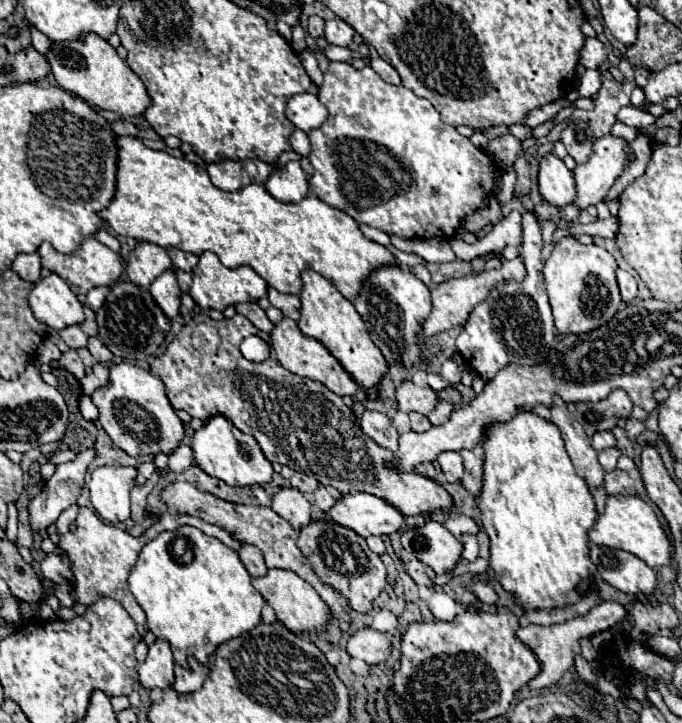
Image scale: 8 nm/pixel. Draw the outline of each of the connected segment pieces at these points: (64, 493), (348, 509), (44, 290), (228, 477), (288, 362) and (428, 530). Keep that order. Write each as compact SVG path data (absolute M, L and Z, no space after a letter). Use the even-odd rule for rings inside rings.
M87 448L77 454L77 458L69 464L57 466L57 472L47 480L41 494L37 494L33 500L29 500L29 528L31 532L39 532L49 528L57 516L77 502L85 470L95 456L93 448Z
M345 494L329 514L325 514L325 520L343 524L351 530L355 530L359 536L367 538L371 534L393 534L403 528L405 514L399 512L399 508L391 506L387 500L373 496L373 494Z
M57 274L41 278L29 294L29 304L35 318L55 330L63 330L85 320L83 306L65 280Z
M211 416L201 430L195 432L193 442L193 460L205 470L209 476L223 480L229 486L253 486L253 484L269 484L273 476L271 462L263 456L257 440L251 434L235 432L233 424L223 416Z
M283 318L273 330L271 330L271 348L275 350L277 354L277 360L281 362L283 368L291 370L293 374L299 374L303 378L309 378L309 380L317 380L321 382L325 388L329 388L331 392L339 394L339 396L345 396L345 394L357 394L359 386L349 378L349 374L343 370L343 366L329 354L329 350L313 340L313 338L307 338L301 334L301 330L297 328L297 324L291 320L291 318Z
M429 520L419 528L401 534L403 548L423 564L431 566L435 574L451 572L461 562L463 544L439 522Z

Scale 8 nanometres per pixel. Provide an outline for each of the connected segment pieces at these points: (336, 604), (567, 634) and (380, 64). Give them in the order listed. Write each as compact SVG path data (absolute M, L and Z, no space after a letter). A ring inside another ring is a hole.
M187 482L169 484L163 490L161 496L163 496L163 500L169 506L175 506L181 514L191 514L191 516L203 518L205 522L219 524L219 526L227 528L229 532L233 532L237 538L241 538L245 544L255 544L263 552L265 564L269 568L285 568L285 570L297 572L303 580L307 580L319 592L319 596L327 602L327 606L331 608L333 614L339 614L339 612L343 612L347 608L347 600L339 592L335 592L331 586L325 586L315 576L315 572L311 570L311 566L307 564L307 560L301 556L301 552L297 548L297 532L281 516L277 516L271 508L265 508L265 506L247 506L247 504L233 504L233 502L221 500L221 498L209 494L209 492L201 492L201 490L197 490L195 486L187 484Z
M601 602L599 606L595 606L589 614L585 616L577 616L565 624L555 624L555 626L537 626L537 624L529 624L525 628L519 628L515 632L515 636L519 638L519 642L523 642L537 658L539 658L539 674L527 684L531 690L541 690L541 688L549 688L551 684L555 684L571 666L573 666L573 656L577 652L581 652L579 648L579 640L585 636L593 636L599 634L601 630L607 630L611 626L615 626L617 622L621 622L625 618L625 608L617 602Z
M375 52L371 54L371 68L373 68L385 82L389 82L389 84L401 84L401 78L399 78L397 70L395 70L391 64L387 64L383 58L379 58Z

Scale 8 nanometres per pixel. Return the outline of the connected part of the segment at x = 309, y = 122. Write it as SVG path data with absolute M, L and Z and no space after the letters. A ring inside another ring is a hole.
M303 92L295 94L287 102L287 118L301 130L311 132L313 128L319 128L327 118L327 108L319 102L315 94Z

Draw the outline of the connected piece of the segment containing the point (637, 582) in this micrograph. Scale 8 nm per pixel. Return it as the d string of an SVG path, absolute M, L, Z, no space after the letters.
M591 544L591 560L603 580L621 592L649 596L657 586L657 572L625 550Z

